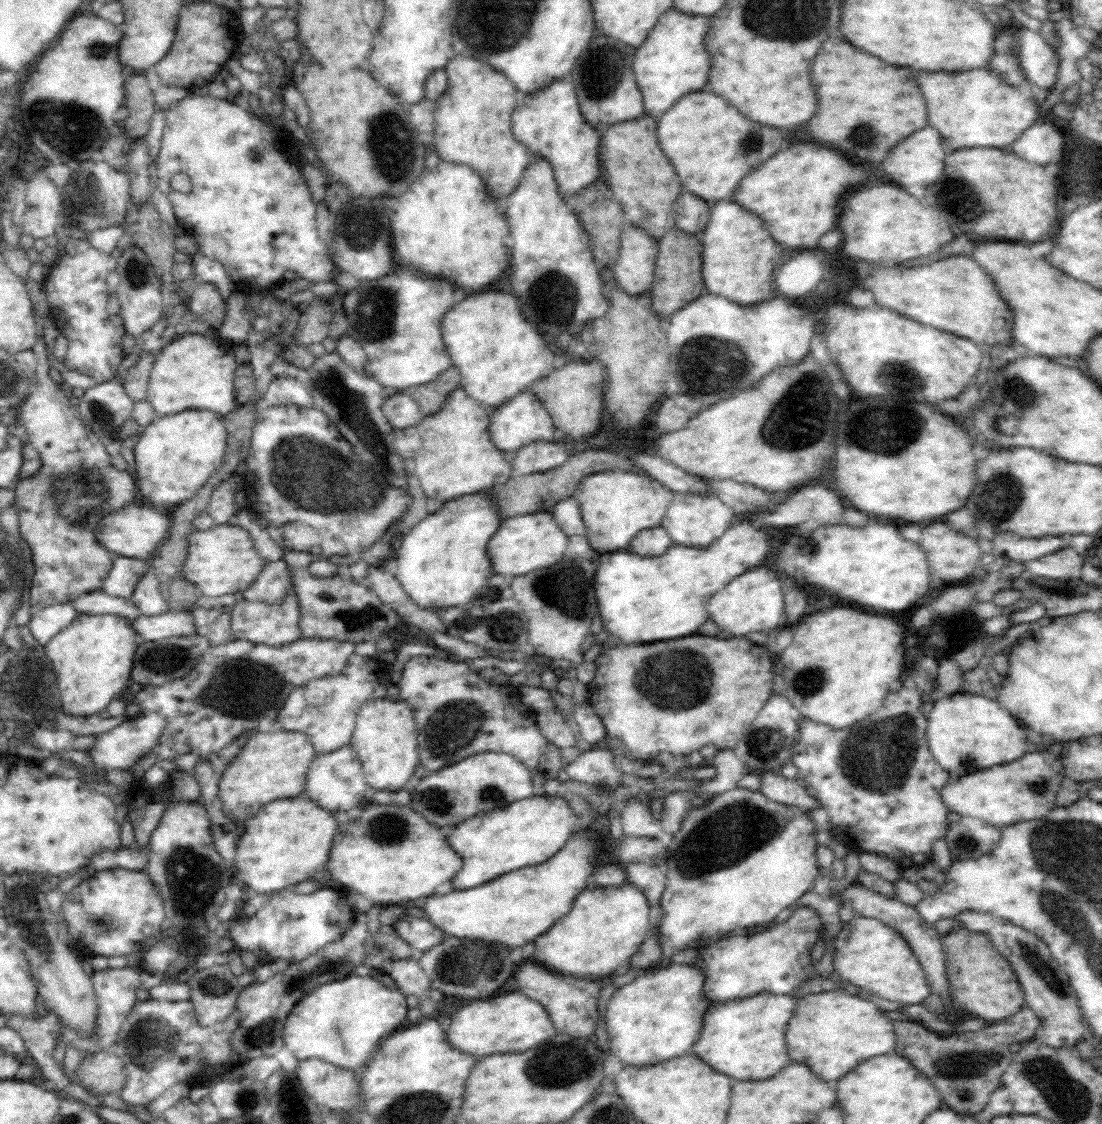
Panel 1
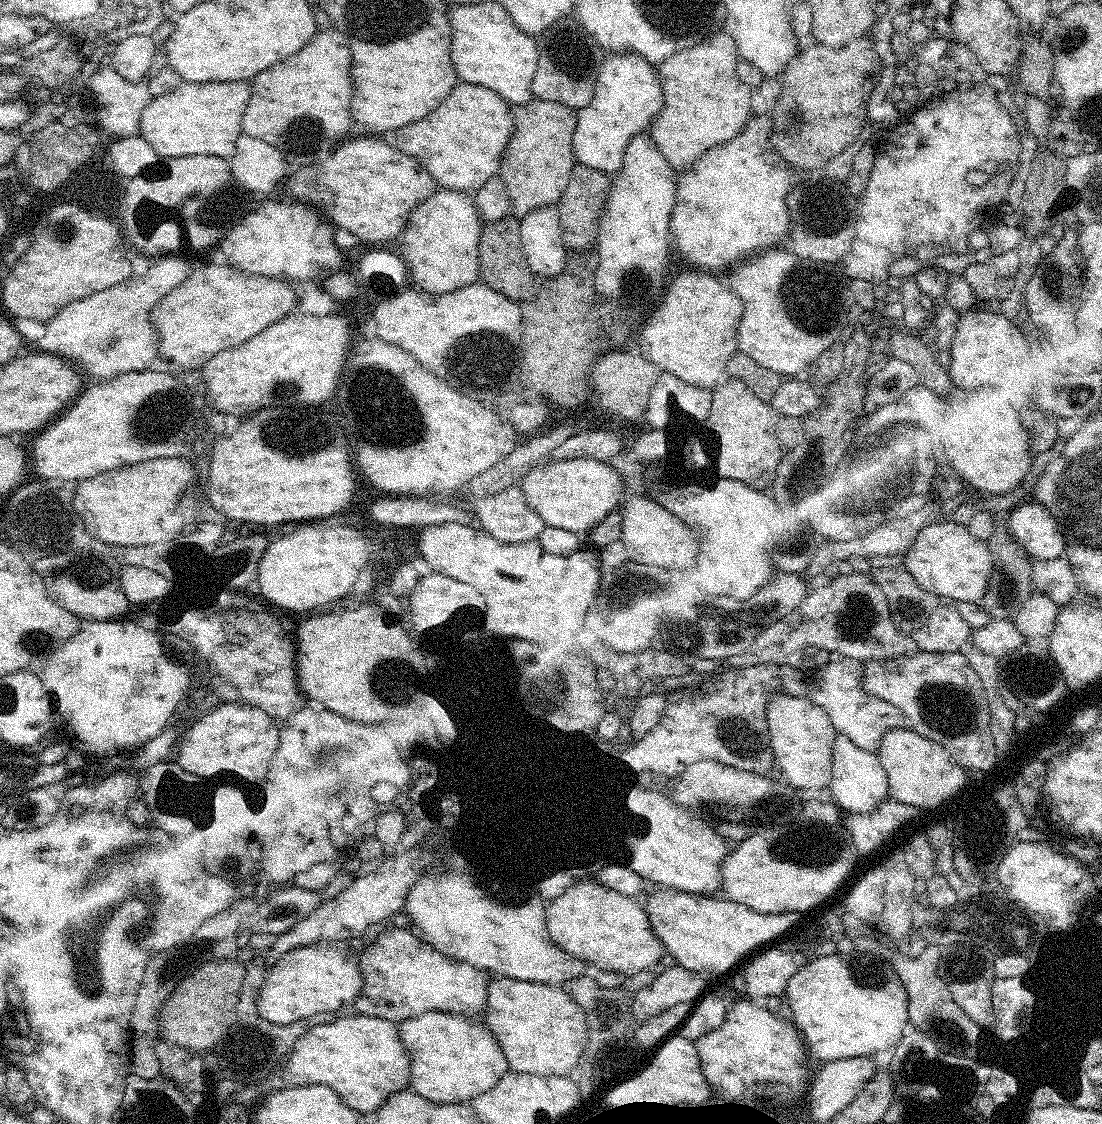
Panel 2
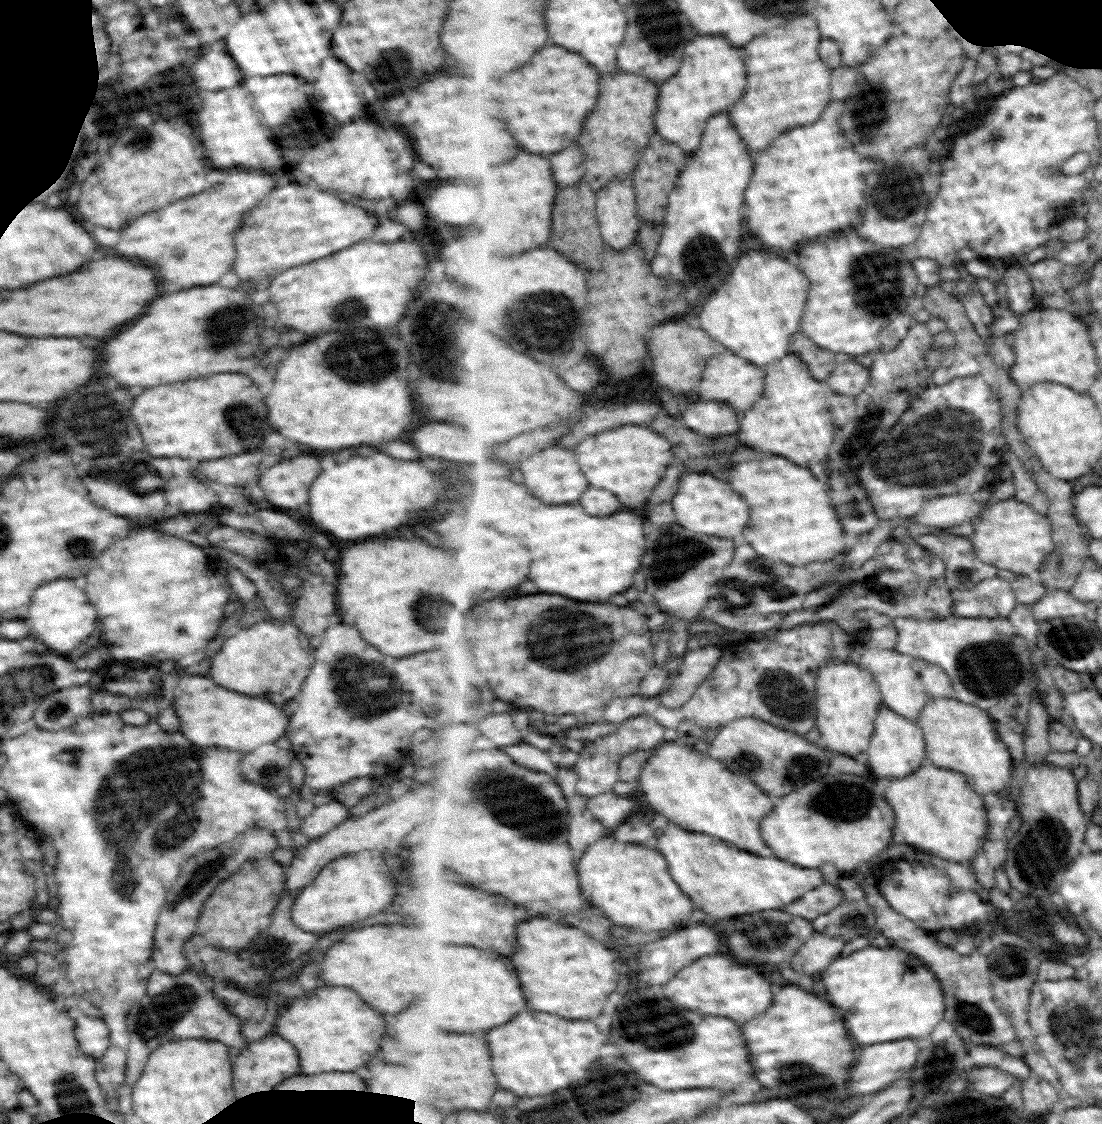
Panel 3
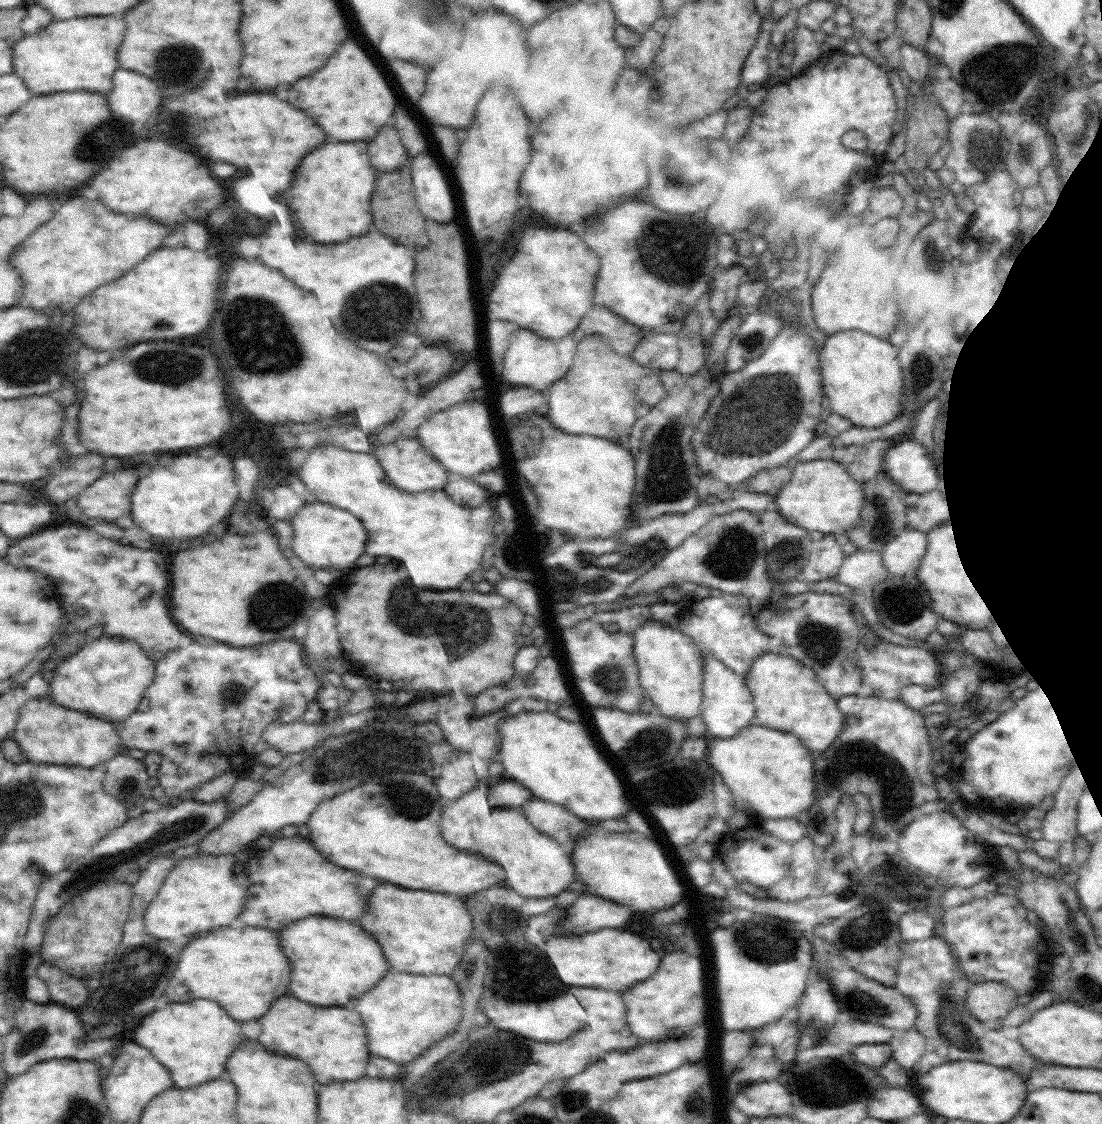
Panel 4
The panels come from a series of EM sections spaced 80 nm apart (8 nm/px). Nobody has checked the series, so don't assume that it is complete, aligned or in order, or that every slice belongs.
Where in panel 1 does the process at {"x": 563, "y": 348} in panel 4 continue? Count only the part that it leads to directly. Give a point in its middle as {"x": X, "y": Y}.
{"x": 524, "y": 421}

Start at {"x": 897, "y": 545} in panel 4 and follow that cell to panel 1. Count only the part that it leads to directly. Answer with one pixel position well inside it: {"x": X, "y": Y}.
{"x": 149, "y": 601}

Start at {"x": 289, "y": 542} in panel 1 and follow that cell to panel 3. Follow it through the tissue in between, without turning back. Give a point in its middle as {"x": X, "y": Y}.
{"x": 948, "y": 512}

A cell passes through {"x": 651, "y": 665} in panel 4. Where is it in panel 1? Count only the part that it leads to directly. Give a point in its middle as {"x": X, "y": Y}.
{"x": 384, "y": 740}

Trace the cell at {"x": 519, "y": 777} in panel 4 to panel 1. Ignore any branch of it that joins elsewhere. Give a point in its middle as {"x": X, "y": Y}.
{"x": 491, "y": 844}

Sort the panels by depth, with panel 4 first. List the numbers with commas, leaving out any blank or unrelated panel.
4, 2, 3, 1

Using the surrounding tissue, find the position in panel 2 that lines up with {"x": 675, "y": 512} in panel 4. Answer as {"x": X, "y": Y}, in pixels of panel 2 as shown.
{"x": 797, "y": 568}

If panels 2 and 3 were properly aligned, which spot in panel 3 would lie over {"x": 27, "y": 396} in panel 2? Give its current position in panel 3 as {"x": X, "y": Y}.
{"x": 91, "y": 300}

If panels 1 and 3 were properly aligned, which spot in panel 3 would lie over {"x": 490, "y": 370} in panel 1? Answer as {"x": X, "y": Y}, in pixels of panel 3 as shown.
{"x": 760, "y": 338}

